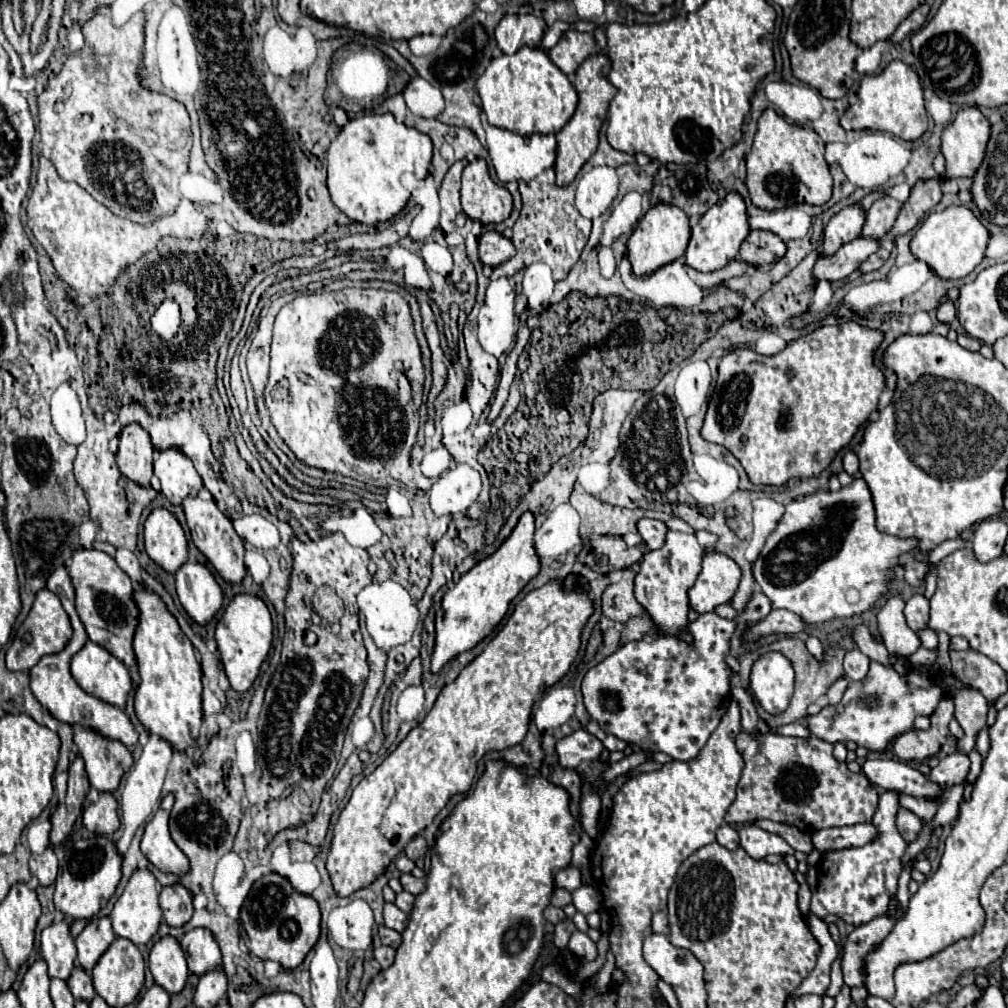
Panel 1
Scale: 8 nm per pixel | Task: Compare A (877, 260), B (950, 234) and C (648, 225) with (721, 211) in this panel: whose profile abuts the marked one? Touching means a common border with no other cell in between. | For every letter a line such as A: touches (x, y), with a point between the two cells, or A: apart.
A: apart
B: apart
C: touches (688, 242)

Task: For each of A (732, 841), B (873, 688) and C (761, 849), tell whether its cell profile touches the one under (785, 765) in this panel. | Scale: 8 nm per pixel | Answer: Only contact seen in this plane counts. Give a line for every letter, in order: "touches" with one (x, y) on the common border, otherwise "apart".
A: touches (730, 825)
B: touches (821, 739)
C: touches (746, 824)

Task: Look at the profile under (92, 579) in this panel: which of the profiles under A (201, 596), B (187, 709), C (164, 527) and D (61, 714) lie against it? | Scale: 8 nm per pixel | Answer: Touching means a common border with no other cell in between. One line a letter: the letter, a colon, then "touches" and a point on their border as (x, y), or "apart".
A: apart
B: touches (135, 629)
C: apart
D: touches (75, 605)

